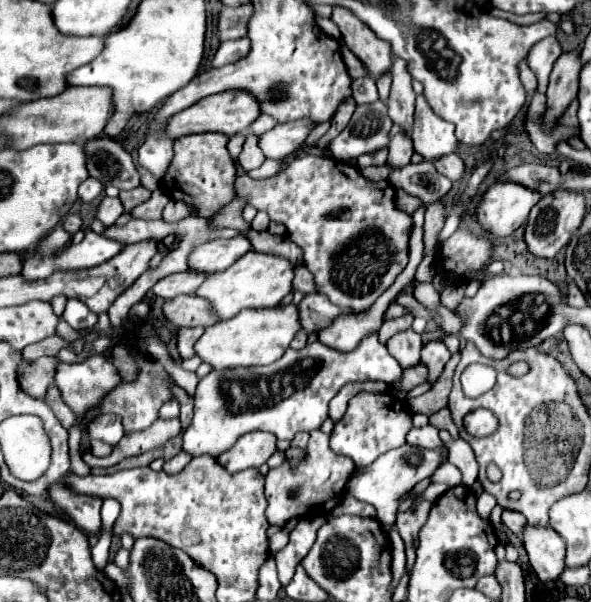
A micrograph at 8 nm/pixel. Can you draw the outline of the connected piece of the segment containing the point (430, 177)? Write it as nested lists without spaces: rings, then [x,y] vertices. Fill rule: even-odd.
[[[422,161],[418,165],[410,163],[410,165],[402,167],[402,169],[396,169],[396,171],[390,173],[388,181],[394,187],[404,189],[406,193],[422,199],[424,203],[440,199],[452,187],[452,181],[446,179],[446,177],[442,177],[434,169],[434,165],[430,161]]]

